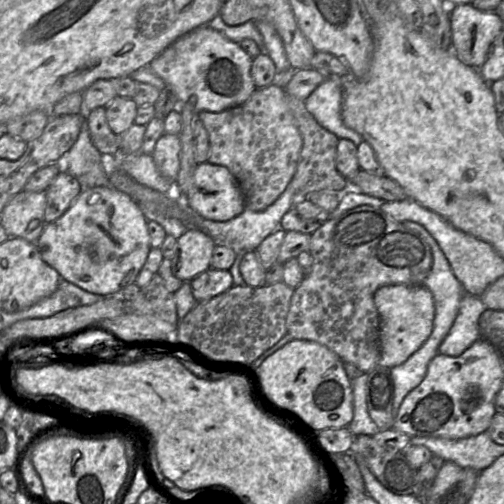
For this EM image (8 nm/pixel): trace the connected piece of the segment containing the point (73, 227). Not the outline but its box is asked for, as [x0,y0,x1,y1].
[36,187,152,295]

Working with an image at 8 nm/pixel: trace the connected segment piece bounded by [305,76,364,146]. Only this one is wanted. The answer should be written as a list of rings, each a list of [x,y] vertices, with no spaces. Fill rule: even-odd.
[[[328,76],[305,100],[307,110],[326,130],[339,139],[349,139],[358,146],[364,139],[348,128],[341,118],[343,80],[347,77]]]

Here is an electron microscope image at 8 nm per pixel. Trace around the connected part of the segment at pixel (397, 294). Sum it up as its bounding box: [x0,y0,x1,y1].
[374,285,435,368]

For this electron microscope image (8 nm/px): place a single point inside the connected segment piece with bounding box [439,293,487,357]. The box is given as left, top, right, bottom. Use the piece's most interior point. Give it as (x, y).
(464, 332)

